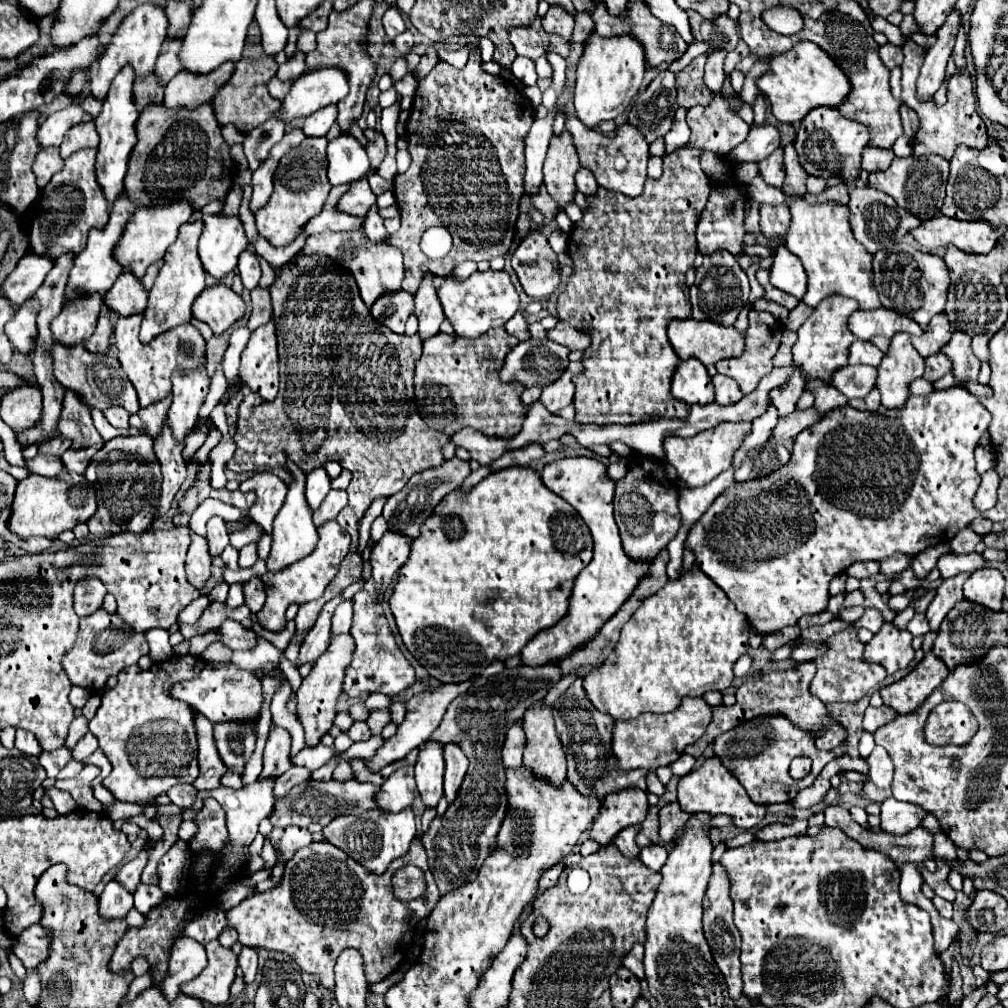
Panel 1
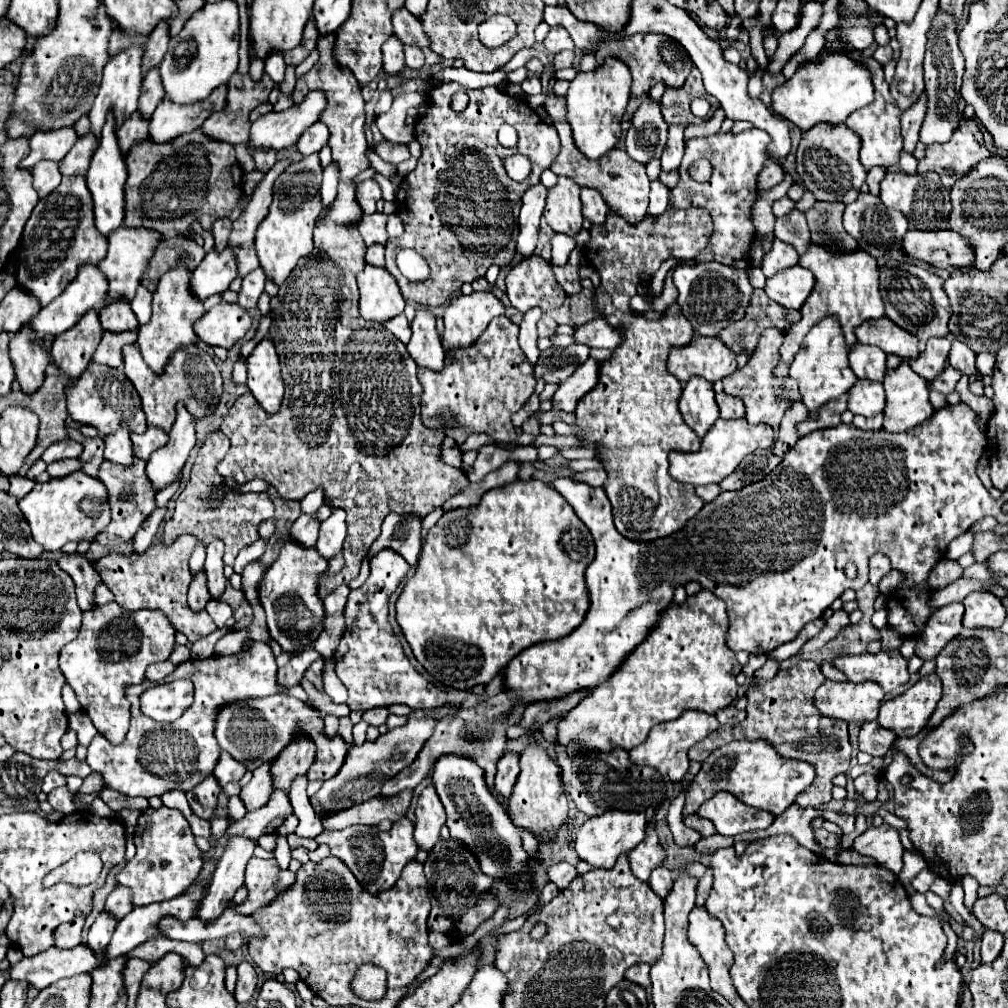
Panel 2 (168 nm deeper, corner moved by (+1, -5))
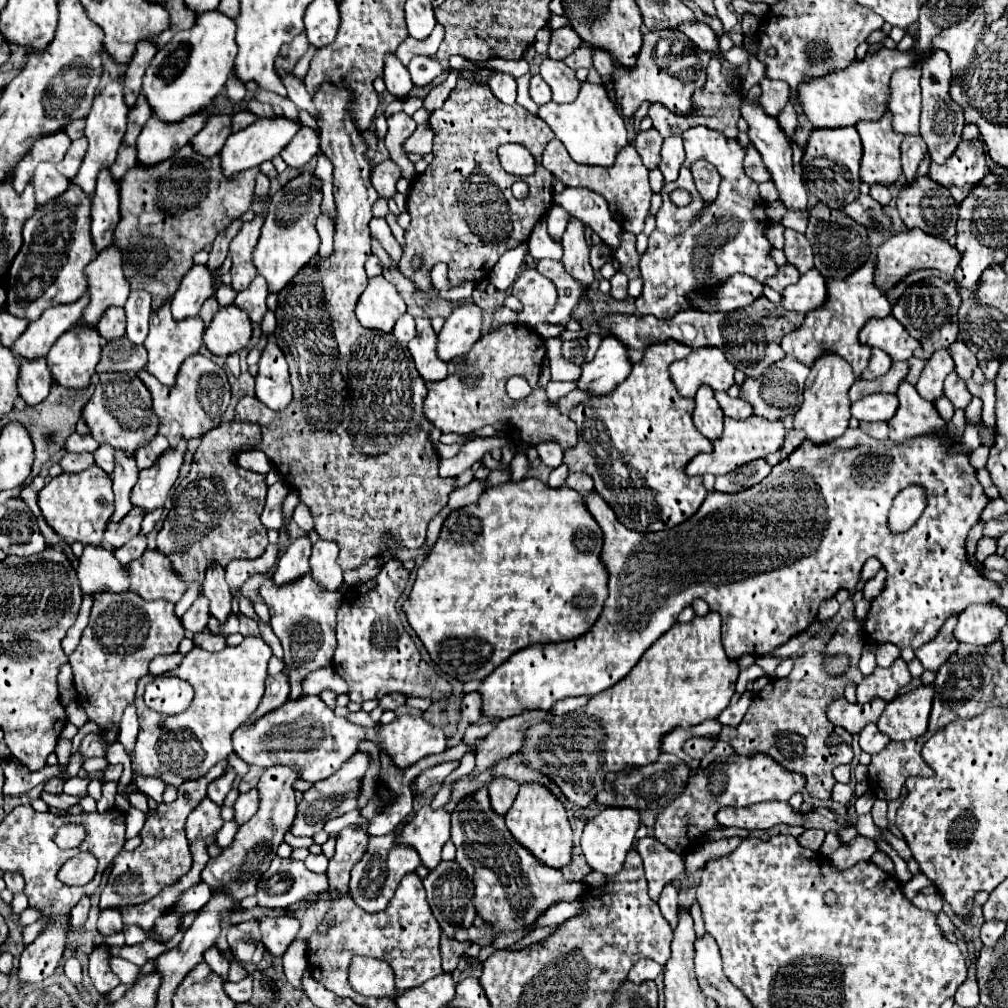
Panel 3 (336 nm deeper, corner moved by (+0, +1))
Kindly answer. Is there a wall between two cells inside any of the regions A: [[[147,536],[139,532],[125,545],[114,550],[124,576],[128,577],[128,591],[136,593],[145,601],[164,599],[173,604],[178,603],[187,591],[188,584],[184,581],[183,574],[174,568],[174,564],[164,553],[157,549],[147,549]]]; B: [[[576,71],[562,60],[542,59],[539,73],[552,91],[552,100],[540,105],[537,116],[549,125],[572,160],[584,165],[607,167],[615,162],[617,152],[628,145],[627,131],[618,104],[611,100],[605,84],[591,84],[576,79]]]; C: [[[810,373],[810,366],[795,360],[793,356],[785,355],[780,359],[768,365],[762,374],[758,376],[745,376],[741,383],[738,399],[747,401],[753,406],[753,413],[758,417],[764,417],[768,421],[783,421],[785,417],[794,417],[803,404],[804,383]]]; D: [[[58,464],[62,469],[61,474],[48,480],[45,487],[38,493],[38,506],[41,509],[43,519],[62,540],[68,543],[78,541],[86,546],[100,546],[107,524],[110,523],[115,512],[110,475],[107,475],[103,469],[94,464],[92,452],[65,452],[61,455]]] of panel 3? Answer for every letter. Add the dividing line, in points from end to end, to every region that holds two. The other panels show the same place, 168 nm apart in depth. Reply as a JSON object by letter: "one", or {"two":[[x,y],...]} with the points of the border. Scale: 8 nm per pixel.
{"A":{"two":[[147,549],[137,558],[130,560],[121,567]]},"B":{"two":[[581,83],[578,93],[571,101],[558,103],[551,100]]},"C":"one","D":{"two":[[94,464],[71,473],[62,472]]}}

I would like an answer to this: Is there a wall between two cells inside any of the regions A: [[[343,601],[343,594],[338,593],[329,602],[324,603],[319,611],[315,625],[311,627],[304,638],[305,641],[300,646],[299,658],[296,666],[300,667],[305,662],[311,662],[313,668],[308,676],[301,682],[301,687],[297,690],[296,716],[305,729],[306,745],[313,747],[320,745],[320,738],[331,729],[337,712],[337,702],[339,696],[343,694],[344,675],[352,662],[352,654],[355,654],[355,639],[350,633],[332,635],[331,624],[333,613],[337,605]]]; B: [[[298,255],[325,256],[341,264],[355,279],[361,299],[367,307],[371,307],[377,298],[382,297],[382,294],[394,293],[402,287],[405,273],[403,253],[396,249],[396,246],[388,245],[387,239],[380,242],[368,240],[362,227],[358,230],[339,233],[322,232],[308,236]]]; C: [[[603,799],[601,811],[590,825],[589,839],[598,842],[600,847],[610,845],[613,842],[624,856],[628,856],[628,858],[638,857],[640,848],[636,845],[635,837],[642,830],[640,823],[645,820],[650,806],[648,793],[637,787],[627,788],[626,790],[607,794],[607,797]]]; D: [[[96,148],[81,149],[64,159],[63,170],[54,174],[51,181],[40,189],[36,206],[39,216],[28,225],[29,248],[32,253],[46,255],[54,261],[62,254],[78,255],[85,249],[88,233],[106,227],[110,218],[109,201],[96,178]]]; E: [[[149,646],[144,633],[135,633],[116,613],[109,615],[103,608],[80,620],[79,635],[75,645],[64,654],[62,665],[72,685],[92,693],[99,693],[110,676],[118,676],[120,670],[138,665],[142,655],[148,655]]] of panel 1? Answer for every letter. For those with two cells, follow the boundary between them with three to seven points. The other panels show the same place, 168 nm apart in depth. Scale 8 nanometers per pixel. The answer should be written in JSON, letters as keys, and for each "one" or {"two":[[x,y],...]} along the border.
{"A":{"two":[[332,635],[329,638],[326,649],[312,663]]},"B":"one","C":{"two":[[639,825],[629,825],[622,829],[613,841]]},"D":"one","E":"one"}

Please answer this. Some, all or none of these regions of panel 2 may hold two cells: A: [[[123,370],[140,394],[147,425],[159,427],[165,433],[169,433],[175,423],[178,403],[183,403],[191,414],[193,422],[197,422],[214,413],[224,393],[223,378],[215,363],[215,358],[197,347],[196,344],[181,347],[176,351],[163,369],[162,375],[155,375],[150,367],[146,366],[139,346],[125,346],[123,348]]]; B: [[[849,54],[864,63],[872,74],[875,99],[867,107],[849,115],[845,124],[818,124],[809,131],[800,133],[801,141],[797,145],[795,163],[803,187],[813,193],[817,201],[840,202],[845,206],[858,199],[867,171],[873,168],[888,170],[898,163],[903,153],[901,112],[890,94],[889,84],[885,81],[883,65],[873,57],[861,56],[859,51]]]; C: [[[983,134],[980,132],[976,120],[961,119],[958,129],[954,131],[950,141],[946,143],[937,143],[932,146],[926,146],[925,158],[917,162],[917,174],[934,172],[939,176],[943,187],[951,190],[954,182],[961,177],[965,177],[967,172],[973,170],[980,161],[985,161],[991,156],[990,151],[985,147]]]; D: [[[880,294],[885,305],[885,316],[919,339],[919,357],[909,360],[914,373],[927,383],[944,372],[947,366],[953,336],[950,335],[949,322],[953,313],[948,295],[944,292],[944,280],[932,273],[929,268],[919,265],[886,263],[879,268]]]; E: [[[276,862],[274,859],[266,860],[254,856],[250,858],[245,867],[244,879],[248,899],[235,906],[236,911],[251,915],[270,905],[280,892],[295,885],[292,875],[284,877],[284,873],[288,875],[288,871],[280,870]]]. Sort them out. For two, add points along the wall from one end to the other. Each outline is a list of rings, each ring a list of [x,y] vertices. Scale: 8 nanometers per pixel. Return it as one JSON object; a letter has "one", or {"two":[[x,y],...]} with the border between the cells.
{"A":"one","B":{"two":[[845,123],[860,139],[858,160],[866,172]]},"C":"one","D":{"two":[[949,335],[932,336],[920,353]]},"E":"one"}

